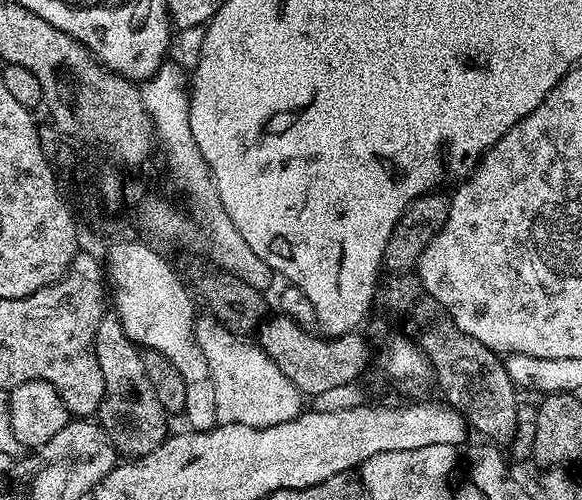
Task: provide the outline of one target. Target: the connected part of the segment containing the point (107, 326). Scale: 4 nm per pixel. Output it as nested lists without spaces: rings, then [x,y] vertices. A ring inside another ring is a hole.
[[[106,313],[99,321],[93,348],[99,361],[99,369],[103,369],[105,382],[103,401],[98,405],[96,413],[105,435],[113,442],[118,456],[140,457],[151,453],[167,438],[171,428],[165,424],[167,412],[163,405],[159,405],[159,397],[155,397],[151,381],[147,381],[138,344],[129,340],[121,318],[116,313]]]

